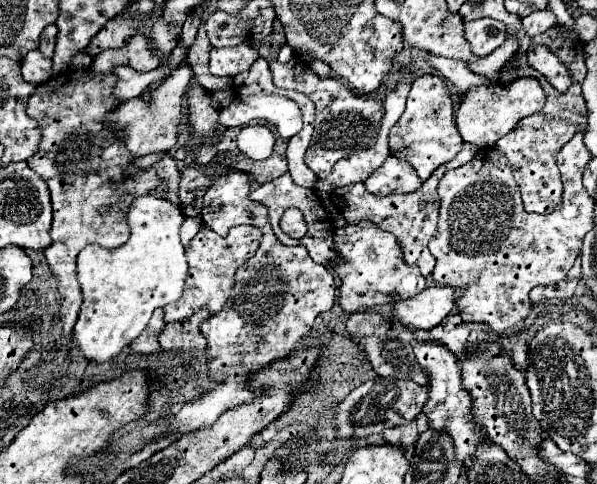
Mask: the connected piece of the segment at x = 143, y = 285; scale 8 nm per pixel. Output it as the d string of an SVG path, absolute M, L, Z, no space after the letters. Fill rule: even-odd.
M153 195L137 197L127 213L131 237L117 249L87 245L77 255L83 305L73 327L81 355L89 363L105 363L117 357L147 327L153 309L179 301L185 291L187 259L179 239L181 209Z

